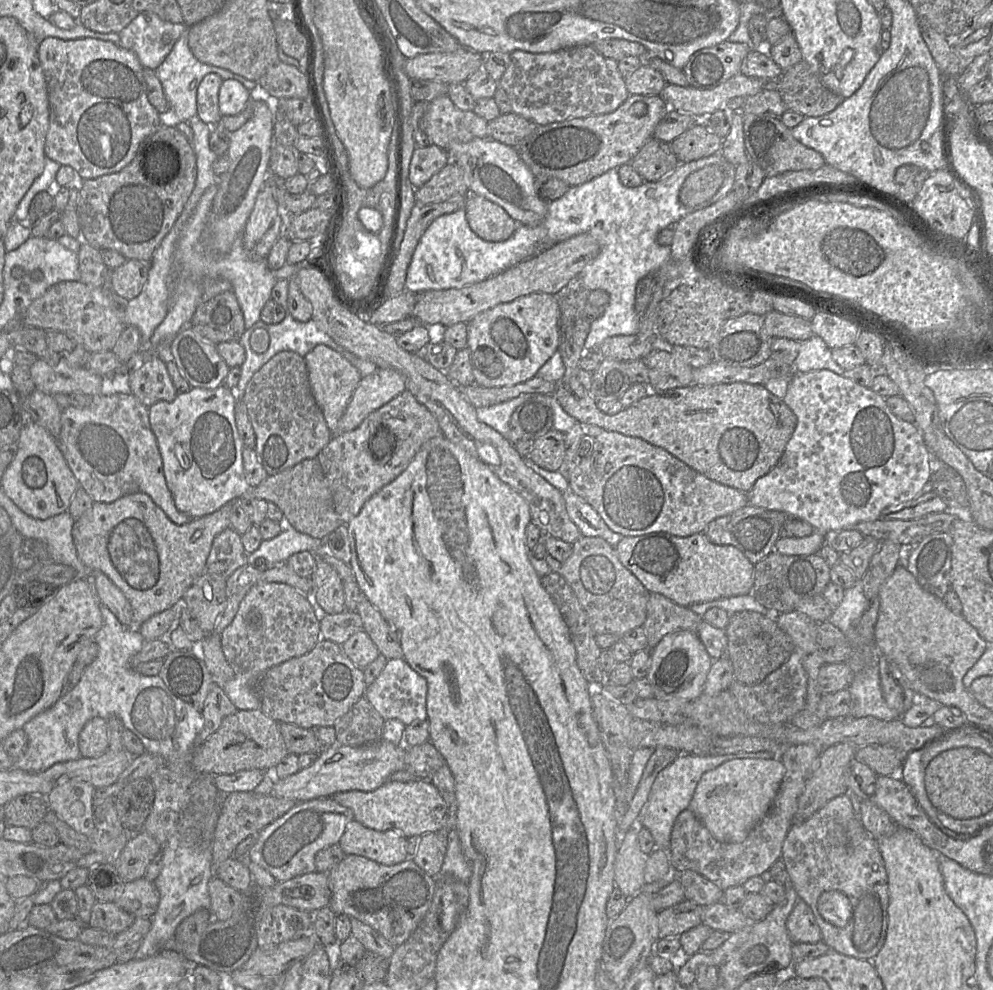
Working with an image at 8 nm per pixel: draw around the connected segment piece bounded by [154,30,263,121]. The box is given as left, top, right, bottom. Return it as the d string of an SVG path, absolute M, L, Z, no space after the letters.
M188 30L185 31L175 42L171 52L164 61L155 70L163 87L165 96L170 105L170 113L176 121L188 121L190 118L197 115L197 90L201 80L205 75L215 73L223 80L234 79L242 83L247 90L251 92L251 99L263 97L261 90L258 88L257 81L248 80L238 74L234 74L228 70L207 65L198 61L192 54L188 45Z

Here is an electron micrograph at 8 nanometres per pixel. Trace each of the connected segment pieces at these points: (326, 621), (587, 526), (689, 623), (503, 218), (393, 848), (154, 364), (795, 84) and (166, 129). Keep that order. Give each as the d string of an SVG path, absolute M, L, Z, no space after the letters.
M356 611L338 614L322 614L321 639L333 641L340 646L354 633L363 630L363 621Z
M568 490L563 493L567 513L578 527L581 534L587 537L601 537L608 526L597 511L586 500Z
M650 593L647 615L642 625L647 637L647 648L653 650L660 639L679 630L698 631L702 616L689 606L681 606L658 593Z
M469 194L464 209L470 228L485 241L506 241L519 226L500 205L480 195Z
M356 820L347 823L338 845L346 855L359 855L391 866L408 858L407 838L397 832L376 831Z
M153 355L140 362L128 376L130 393L146 407L158 401L173 401L177 396L165 361Z
M803 60L785 70L774 87L787 110L804 117L823 116L845 99L826 88Z
M162 123L139 146L133 160L116 173L79 181L77 203L81 240L103 251L111 249L127 260L150 263L159 244L170 231L190 197L197 178L196 155L192 143L174 123Z

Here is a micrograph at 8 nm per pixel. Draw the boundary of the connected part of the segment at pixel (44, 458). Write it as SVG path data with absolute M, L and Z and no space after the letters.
M26 420L13 459L2 476L2 491L28 516L46 520L67 512L79 487L57 440L44 427Z

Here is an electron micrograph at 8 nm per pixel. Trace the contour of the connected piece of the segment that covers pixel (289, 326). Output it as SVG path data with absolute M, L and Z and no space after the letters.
M287 313L285 318L278 324L266 324L263 321L259 320L252 327L245 330L239 342L245 350L246 357L245 361L240 366L241 375L238 384L235 388L229 388L231 390L234 390L234 397L236 397L236 401L242 401L242 396L244 394L245 388L254 373L279 352L293 351L304 358L308 352L310 352L315 346L319 344L326 345L334 351L338 351L338 353L340 352L341 354L343 354L344 351L344 348L338 345L325 331L323 331L312 318L308 322L300 322L295 320L289 313Z

